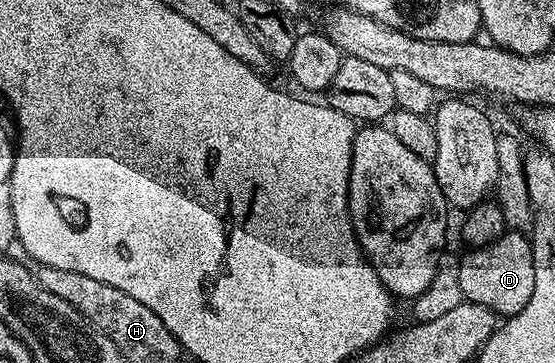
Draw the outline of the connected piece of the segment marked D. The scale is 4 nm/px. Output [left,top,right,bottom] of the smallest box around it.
[455,232,534,319]

